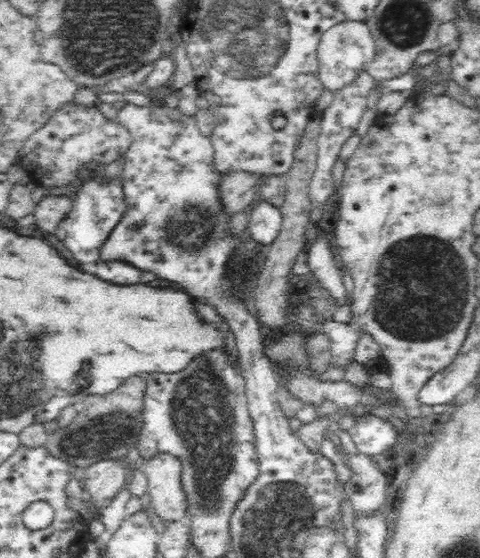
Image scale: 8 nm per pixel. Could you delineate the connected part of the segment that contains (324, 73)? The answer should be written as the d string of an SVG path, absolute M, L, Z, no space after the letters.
M343 21L322 34L317 50L319 80L333 92L352 83L375 57L375 39L365 22Z

